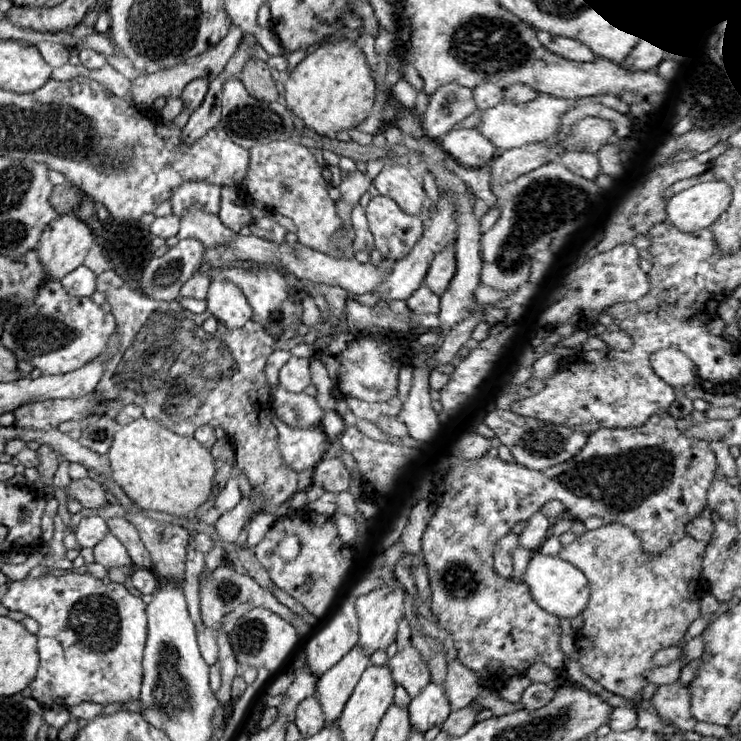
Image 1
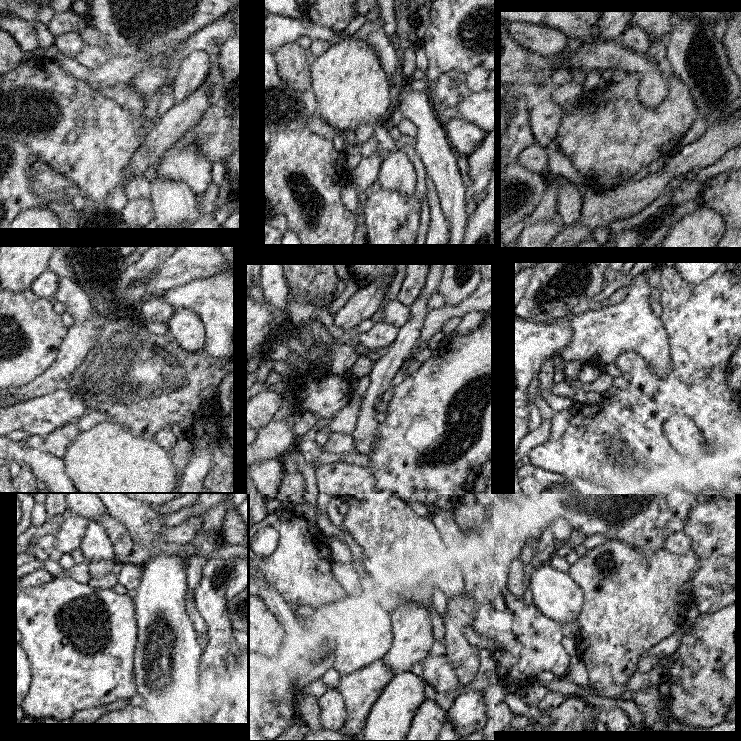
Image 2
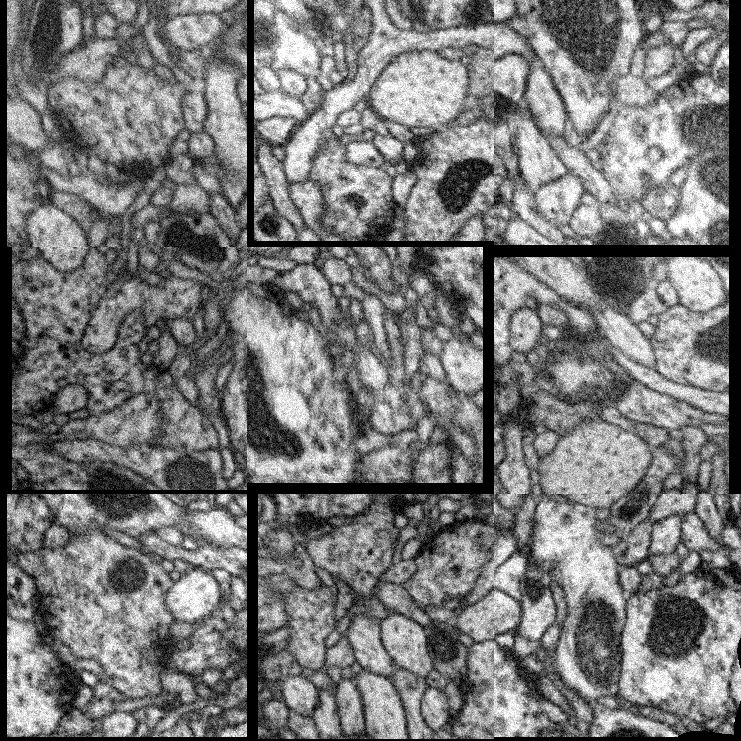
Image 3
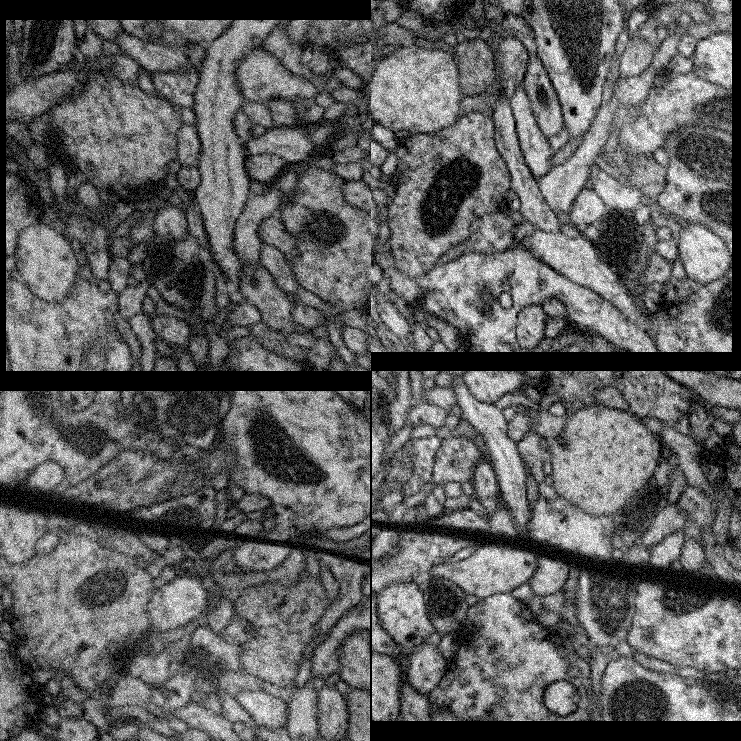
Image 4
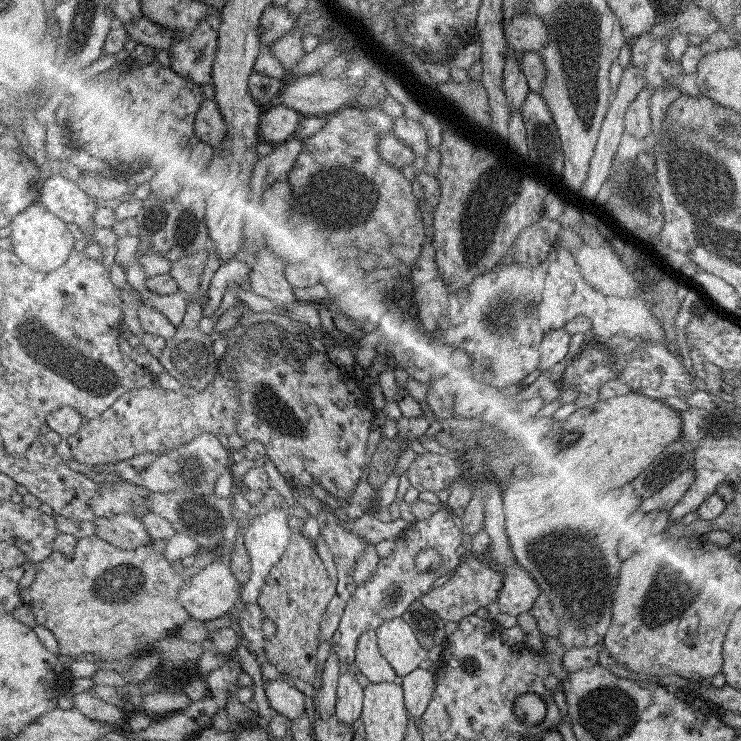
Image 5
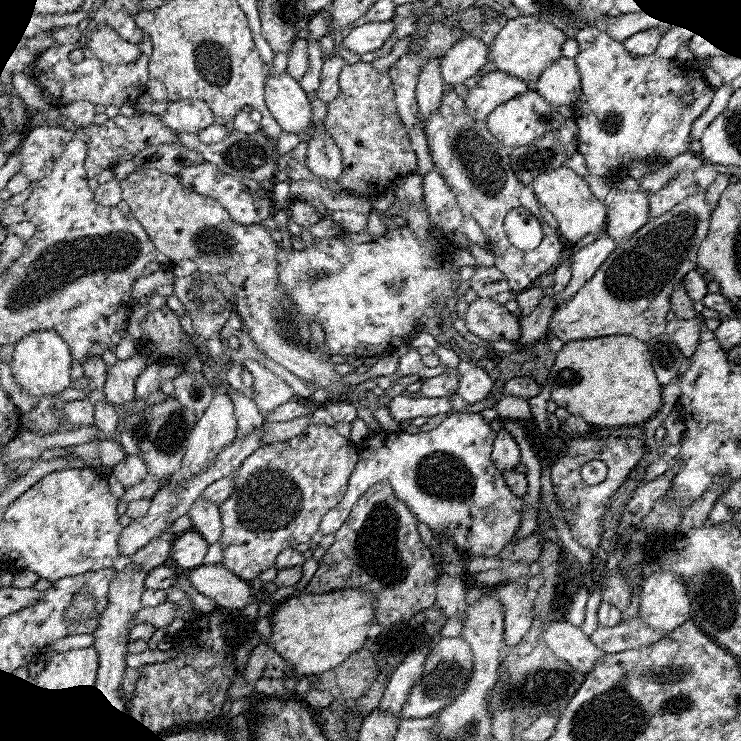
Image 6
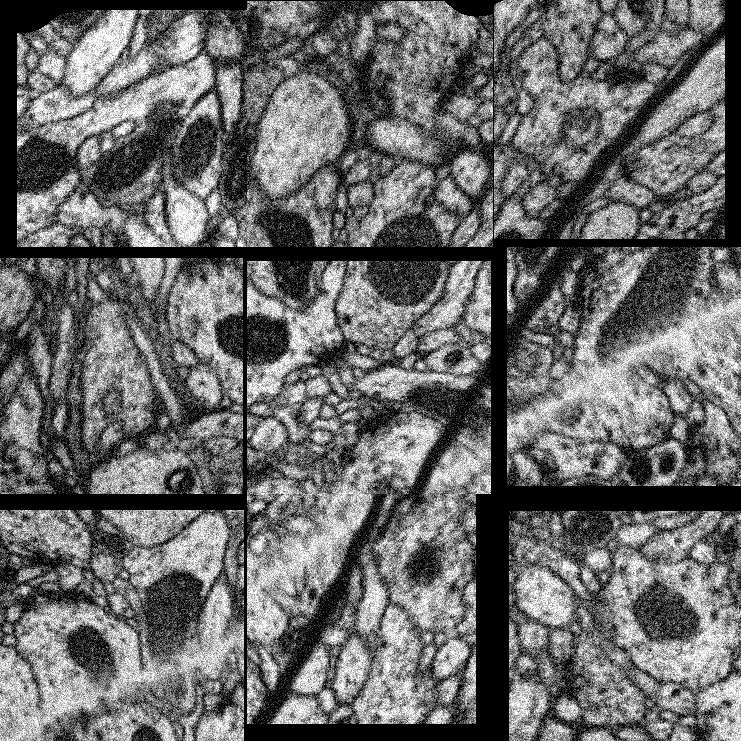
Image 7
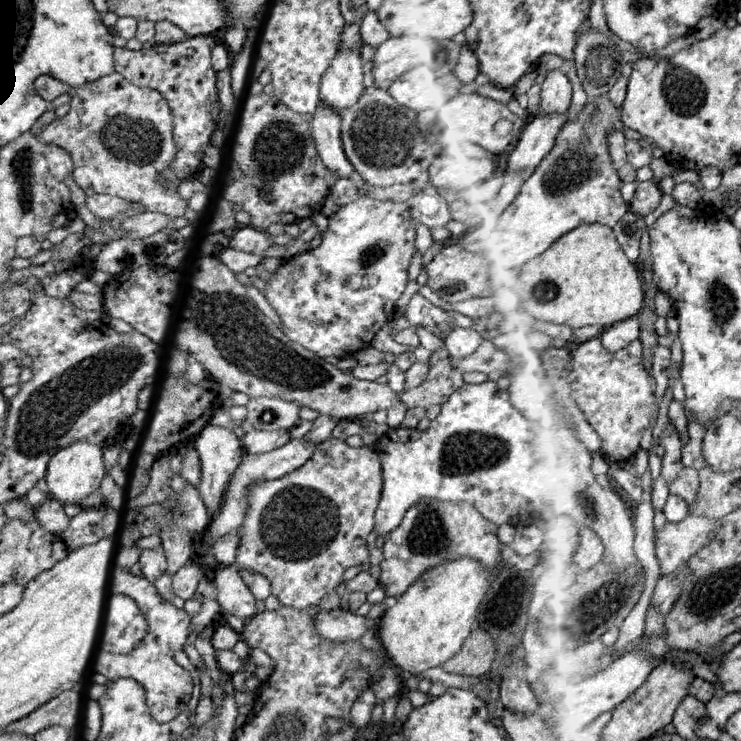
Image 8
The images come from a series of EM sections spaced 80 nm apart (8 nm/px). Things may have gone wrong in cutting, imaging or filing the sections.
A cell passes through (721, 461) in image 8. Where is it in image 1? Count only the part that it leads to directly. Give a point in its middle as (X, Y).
(67, 241)

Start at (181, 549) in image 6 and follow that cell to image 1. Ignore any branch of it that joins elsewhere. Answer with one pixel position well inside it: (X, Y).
(469, 149)

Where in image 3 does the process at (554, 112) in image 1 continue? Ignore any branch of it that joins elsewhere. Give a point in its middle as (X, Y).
(273, 104)

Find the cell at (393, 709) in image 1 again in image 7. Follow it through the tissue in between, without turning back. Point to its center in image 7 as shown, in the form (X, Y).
(354, 662)

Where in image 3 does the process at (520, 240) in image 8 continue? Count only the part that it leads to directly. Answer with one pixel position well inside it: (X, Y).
(587, 655)

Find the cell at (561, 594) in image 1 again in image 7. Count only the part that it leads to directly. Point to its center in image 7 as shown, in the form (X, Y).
(544, 598)

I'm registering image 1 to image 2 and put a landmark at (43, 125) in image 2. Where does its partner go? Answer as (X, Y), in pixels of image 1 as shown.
(71, 143)

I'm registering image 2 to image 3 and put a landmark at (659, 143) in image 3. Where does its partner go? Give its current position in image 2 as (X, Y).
(67, 127)

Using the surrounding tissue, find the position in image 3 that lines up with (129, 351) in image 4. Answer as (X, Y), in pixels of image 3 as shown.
(144, 308)

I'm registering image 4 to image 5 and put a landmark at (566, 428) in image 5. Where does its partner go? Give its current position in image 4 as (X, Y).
(561, 429)

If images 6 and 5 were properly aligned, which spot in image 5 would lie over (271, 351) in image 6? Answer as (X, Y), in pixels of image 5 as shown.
(260, 329)

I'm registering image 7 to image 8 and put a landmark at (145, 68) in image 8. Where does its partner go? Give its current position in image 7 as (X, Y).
(659, 695)

